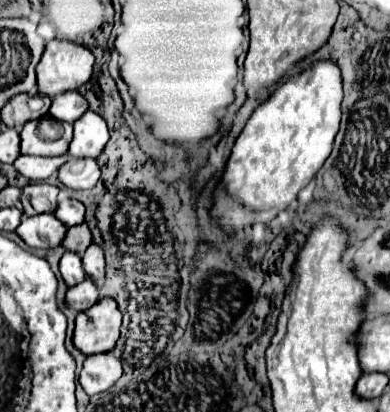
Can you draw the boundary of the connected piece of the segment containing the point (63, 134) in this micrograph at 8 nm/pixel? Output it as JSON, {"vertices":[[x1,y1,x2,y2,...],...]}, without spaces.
{"vertices":[[49,115,33,119,23,125,21,131,21,153,37,157,59,157,65,155,71,143,71,123,57,121]]}

